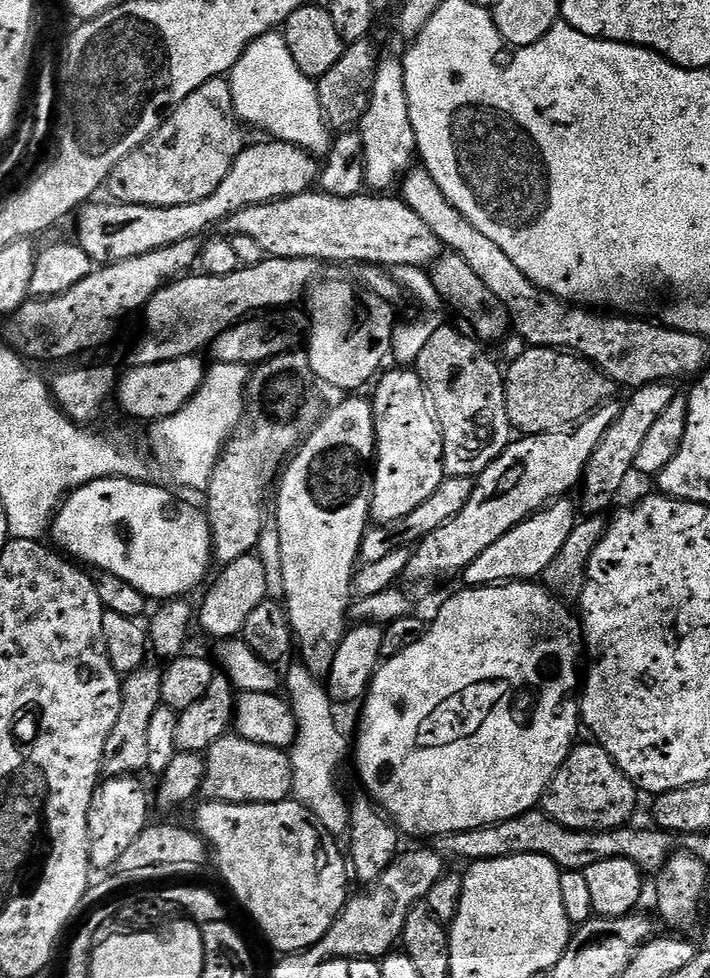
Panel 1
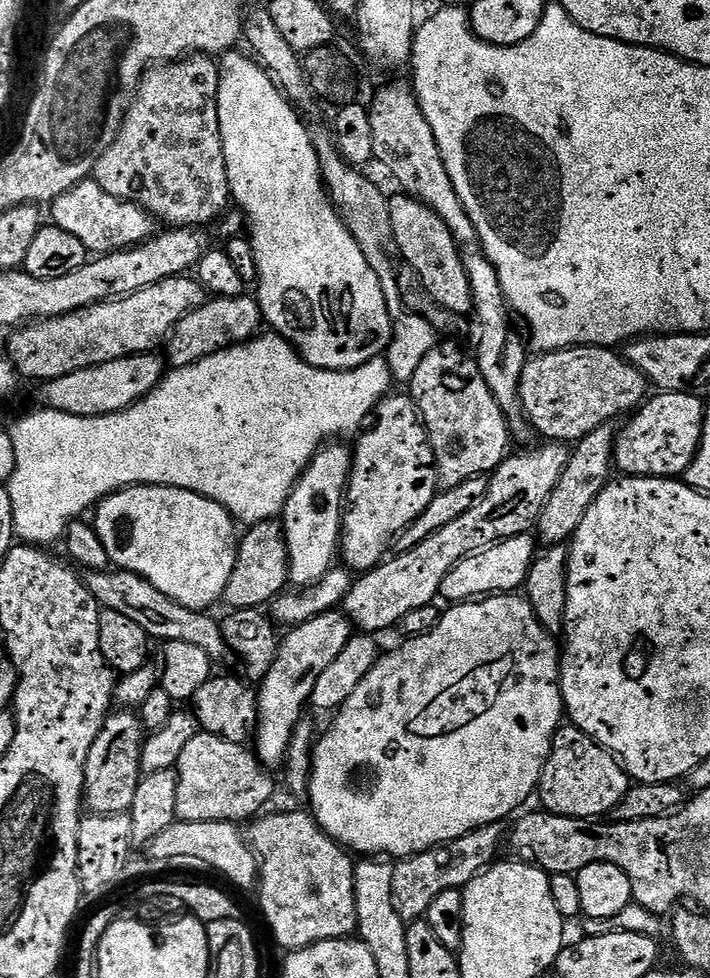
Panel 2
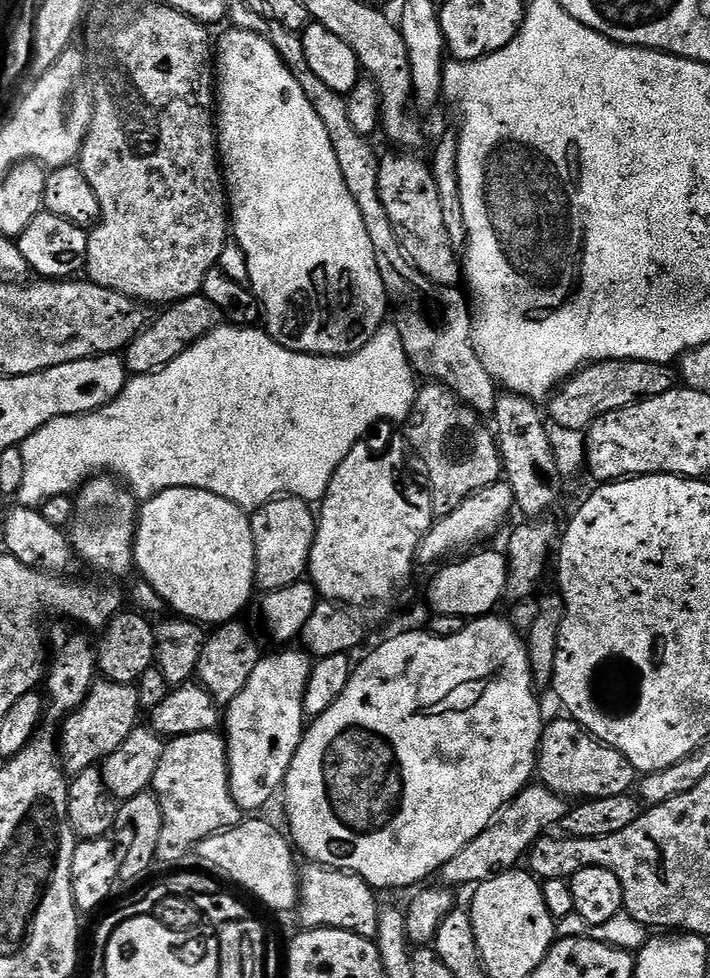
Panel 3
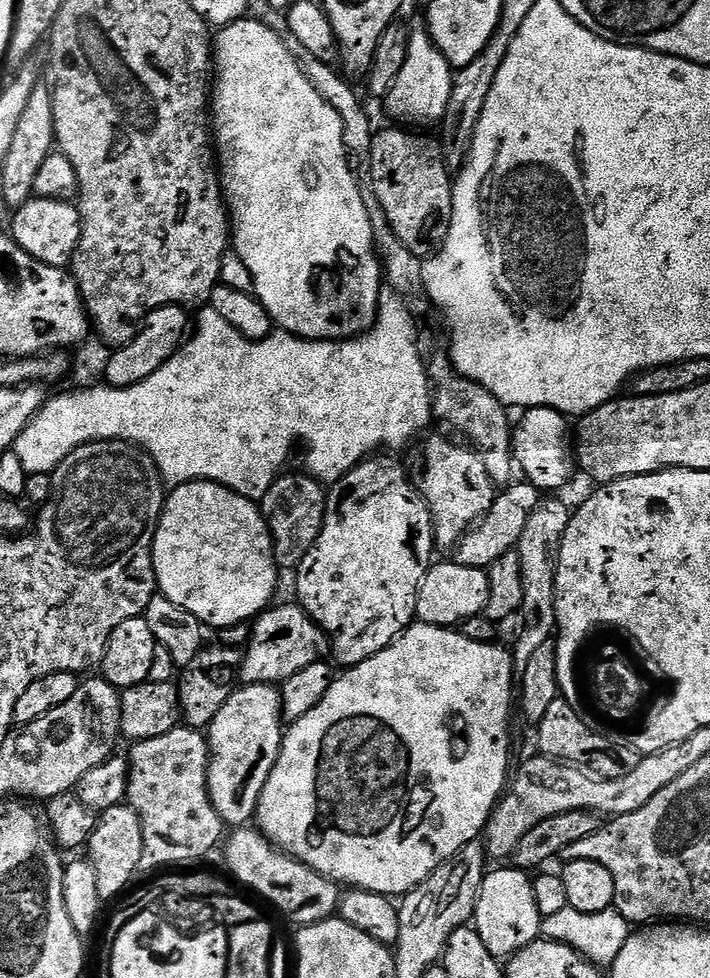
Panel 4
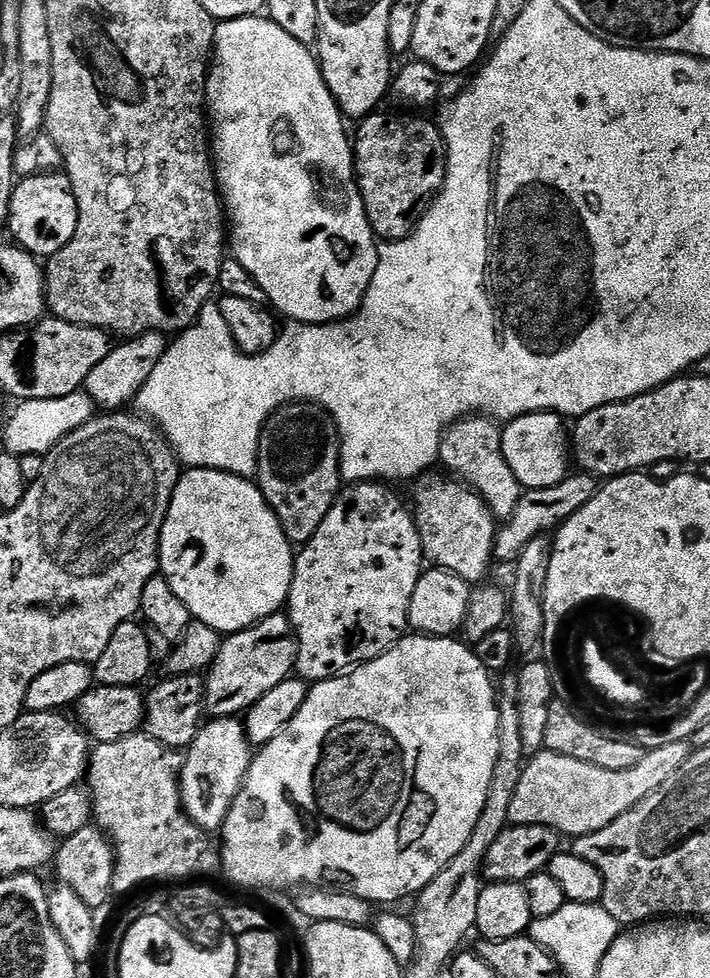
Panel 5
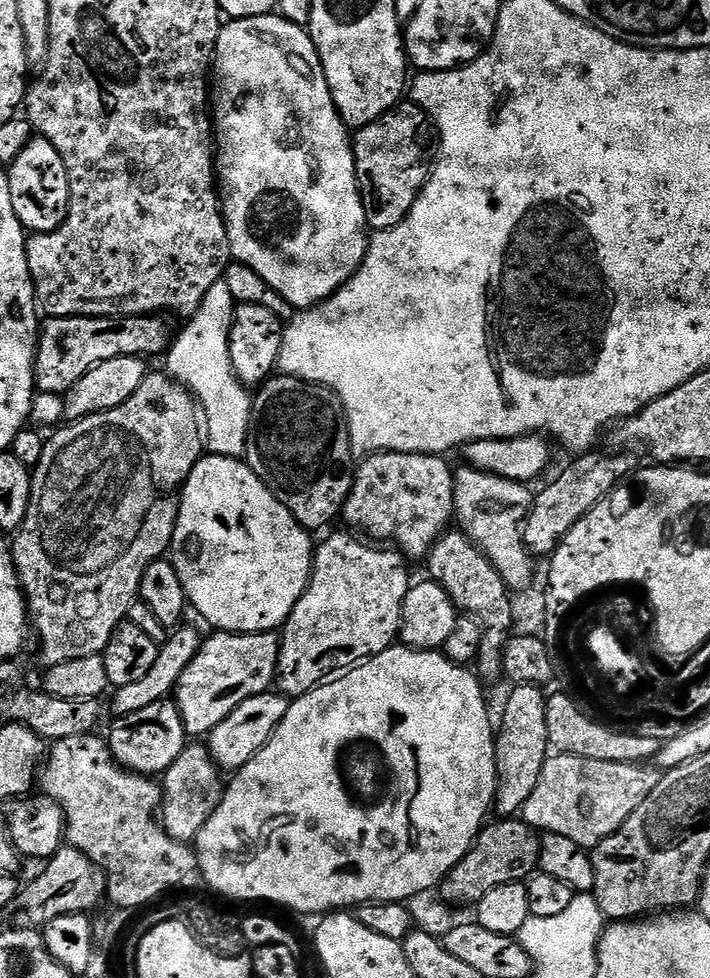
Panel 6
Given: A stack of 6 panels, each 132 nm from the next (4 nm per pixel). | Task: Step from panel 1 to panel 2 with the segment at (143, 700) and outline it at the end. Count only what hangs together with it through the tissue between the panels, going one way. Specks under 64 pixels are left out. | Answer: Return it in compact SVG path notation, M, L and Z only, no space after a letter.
M116 710L104 721L100 737L90 746L90 754L84 763L84 794L82 804L93 816L123 816L131 813L134 794L142 779L140 771L140 750L144 747L146 729L140 717L132 710Z

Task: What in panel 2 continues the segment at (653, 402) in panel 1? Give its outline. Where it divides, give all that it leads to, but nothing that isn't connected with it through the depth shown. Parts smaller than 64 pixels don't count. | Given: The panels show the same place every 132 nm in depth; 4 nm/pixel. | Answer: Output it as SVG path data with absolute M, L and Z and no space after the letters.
M611 423L603 424L598 426L598 430L590 430L590 434L575 441L574 447L568 453L566 466L558 478L558 486L554 486L534 525L535 535L541 545L551 546L571 541L582 518L586 518L586 510L590 510L594 498L598 498L598 494L602 494L604 487L613 479L618 432L612 427Z

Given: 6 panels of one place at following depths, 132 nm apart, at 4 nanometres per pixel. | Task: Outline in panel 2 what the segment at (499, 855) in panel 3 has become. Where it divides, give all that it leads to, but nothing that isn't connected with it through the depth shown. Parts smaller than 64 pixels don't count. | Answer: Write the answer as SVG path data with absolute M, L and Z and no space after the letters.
M503 823L487 824L485 828L474 830L439 848L428 852L419 852L416 856L401 859L394 870L394 904L398 906L398 914L405 922L427 917L430 902L443 894L445 890L455 888L463 890L475 876L492 867L497 859L496 851L500 843L505 843L506 828Z

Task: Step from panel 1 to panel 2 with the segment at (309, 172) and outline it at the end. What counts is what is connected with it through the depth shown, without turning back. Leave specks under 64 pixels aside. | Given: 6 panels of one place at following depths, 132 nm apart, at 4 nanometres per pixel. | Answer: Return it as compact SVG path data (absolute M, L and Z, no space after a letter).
M89 178L66 190L66 194L58 194L50 205L52 211L51 223L57 228L66 230L66 234L78 238L89 253L107 254L122 252L126 248L139 246L153 235L153 217L138 204L133 204L122 198L114 198L114 194L106 194L102 186L94 178Z

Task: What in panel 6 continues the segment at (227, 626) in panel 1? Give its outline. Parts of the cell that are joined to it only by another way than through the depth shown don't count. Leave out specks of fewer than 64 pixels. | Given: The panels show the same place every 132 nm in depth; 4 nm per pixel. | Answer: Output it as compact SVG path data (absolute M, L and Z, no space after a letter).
M269 376L259 385L252 402L243 459L301 526L309 530L326 527L335 516L337 519L343 513L344 503L352 493L354 453L342 402L325 384L315 384L297 376Z

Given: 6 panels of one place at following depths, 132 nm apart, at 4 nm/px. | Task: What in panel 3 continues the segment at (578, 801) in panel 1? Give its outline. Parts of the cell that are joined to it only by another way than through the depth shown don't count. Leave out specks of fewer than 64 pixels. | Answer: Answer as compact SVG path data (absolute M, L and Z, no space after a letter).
M549 719L540 735L540 750L536 754L536 772L539 783L556 793L557 796L573 798L580 796L581 801L598 798L614 798L633 791L638 773L618 750L606 746L594 738L576 720Z

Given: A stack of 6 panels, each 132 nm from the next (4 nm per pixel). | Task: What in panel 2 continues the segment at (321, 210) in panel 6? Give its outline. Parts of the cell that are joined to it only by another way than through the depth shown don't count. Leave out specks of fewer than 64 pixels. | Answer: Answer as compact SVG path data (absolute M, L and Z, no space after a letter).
M229 50L223 53L218 67L220 85L216 101L228 190L246 221L246 232L252 242L260 275L261 317L275 335L284 337L307 364L316 368L345 372L383 357L392 337L386 298L378 276L370 270L366 254L332 202L320 173L320 155L316 152L313 133L308 133L307 126L300 121L301 113L280 91L280 85L251 55Z

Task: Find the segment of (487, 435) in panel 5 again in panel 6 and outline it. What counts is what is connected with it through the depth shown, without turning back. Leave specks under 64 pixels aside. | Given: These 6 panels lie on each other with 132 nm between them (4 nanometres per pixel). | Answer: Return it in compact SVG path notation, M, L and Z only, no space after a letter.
M471 466L463 467L457 467L454 472L454 520L459 531L484 551L509 589L526 587L532 580L534 557L524 545L524 521L532 509L533 489L530 490L527 483L512 481Z

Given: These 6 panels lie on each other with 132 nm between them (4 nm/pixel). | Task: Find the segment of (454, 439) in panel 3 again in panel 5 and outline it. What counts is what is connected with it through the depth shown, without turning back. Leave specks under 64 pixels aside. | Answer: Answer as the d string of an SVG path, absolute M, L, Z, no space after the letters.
M429 470L414 484L414 515L424 547L424 558L429 565L452 572L468 585L479 586L489 579L488 571L494 565L498 520L475 490L451 475L443 475L439 476L436 470Z

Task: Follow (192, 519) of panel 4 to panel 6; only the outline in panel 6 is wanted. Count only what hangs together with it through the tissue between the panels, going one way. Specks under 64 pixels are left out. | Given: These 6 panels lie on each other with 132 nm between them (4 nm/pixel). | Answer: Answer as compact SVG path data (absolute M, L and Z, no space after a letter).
M205 454L194 466L194 470L188 476L188 481L180 493L180 509L178 510L178 522L174 526L172 535L170 559L174 570L178 570L178 578L186 590L189 605L193 609L196 607L197 614L206 623L213 624L211 626L213 629L221 632L271 632L283 625L308 588L308 579L312 576L312 557L314 555L314 543L312 544L312 540L308 536L311 536L309 529L301 526L294 518L294 514L290 514L290 510L286 510L286 506L282 506L282 502L278 502L278 498L274 498L274 494L265 486L262 478L258 478L258 474L254 474L252 467L243 459L234 456Z

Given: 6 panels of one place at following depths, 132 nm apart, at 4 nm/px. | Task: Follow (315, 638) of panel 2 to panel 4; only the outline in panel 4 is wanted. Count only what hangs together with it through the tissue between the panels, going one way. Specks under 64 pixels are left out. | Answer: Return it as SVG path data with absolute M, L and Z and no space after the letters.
M246 684L233 691L226 706L218 710L214 722L208 725L208 794L220 817L229 825L244 826L255 817L260 795L266 786L266 778L270 778L270 770L274 770L280 753L280 743L284 741L285 729L280 728L280 724L282 725L280 688L271 684Z

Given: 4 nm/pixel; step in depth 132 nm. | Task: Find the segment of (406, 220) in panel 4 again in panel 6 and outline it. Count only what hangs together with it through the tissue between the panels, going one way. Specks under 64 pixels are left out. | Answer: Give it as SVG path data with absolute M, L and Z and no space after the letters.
M401 102L382 118L370 122L364 128L355 129L351 141L356 163L356 185L360 191L369 229L381 232L398 226L398 222L402 222L402 218L410 214L410 206L414 206L424 183L428 181L428 175L432 173L432 165L436 163L438 133L435 124L418 105Z

